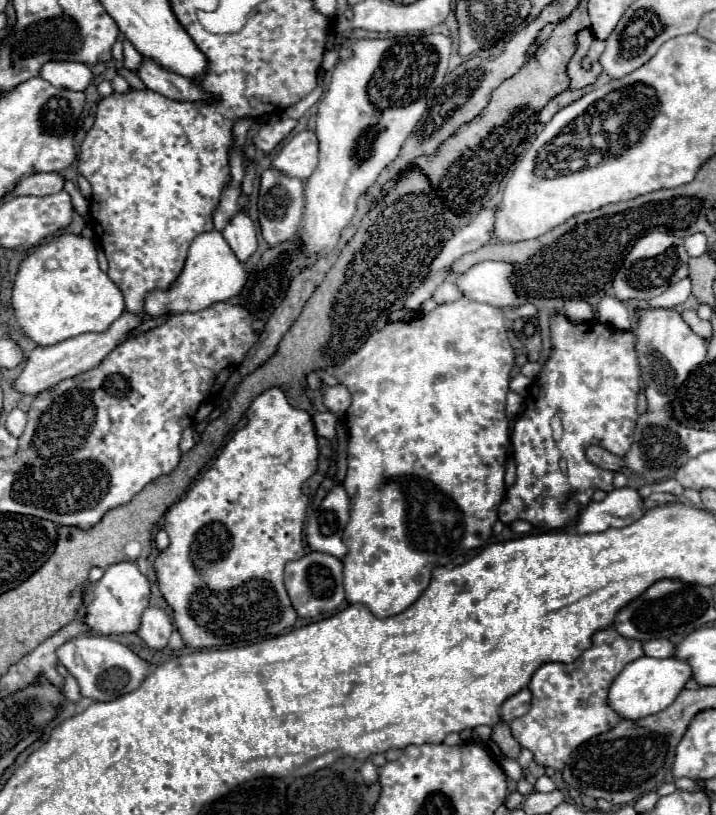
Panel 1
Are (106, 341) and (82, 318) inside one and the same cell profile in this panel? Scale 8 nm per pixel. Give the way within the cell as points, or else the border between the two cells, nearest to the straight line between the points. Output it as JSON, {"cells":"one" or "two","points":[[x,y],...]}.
{"cells":"two","points":[[38,345],[52,346],[81,334],[104,332],[125,311]]}

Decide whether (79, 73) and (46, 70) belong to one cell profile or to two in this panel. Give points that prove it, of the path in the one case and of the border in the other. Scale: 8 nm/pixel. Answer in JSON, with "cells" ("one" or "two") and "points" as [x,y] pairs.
{"cells":"one","points":[[76,76]]}

